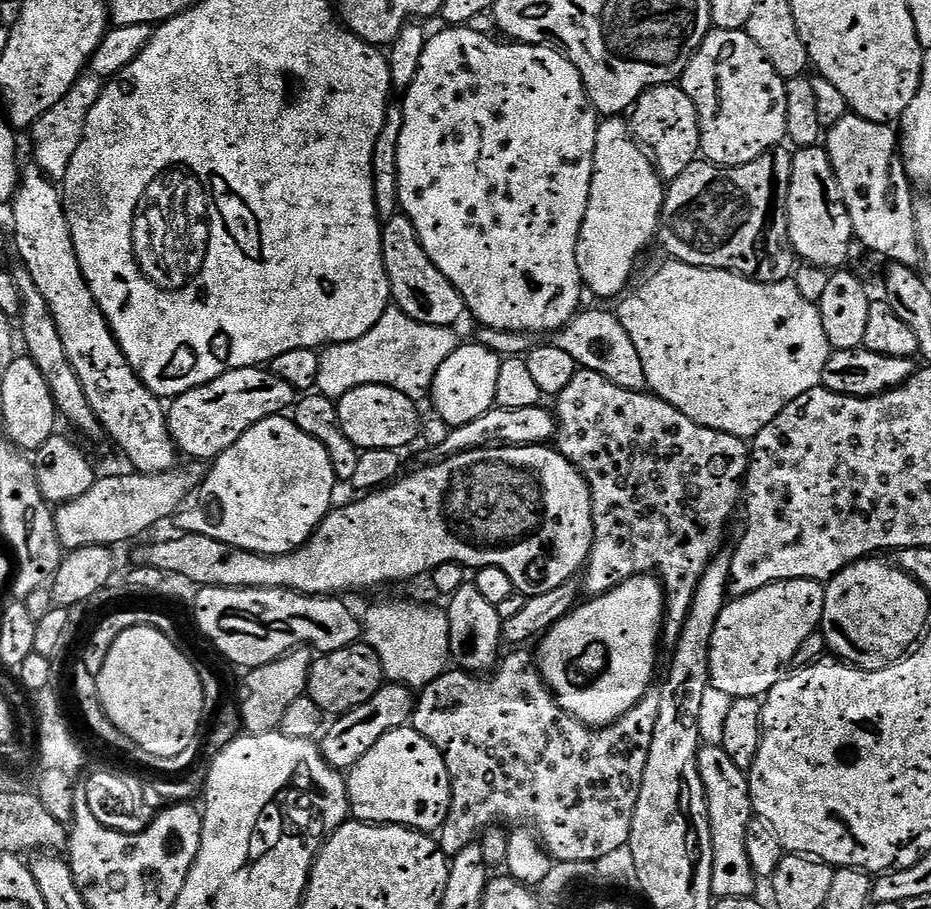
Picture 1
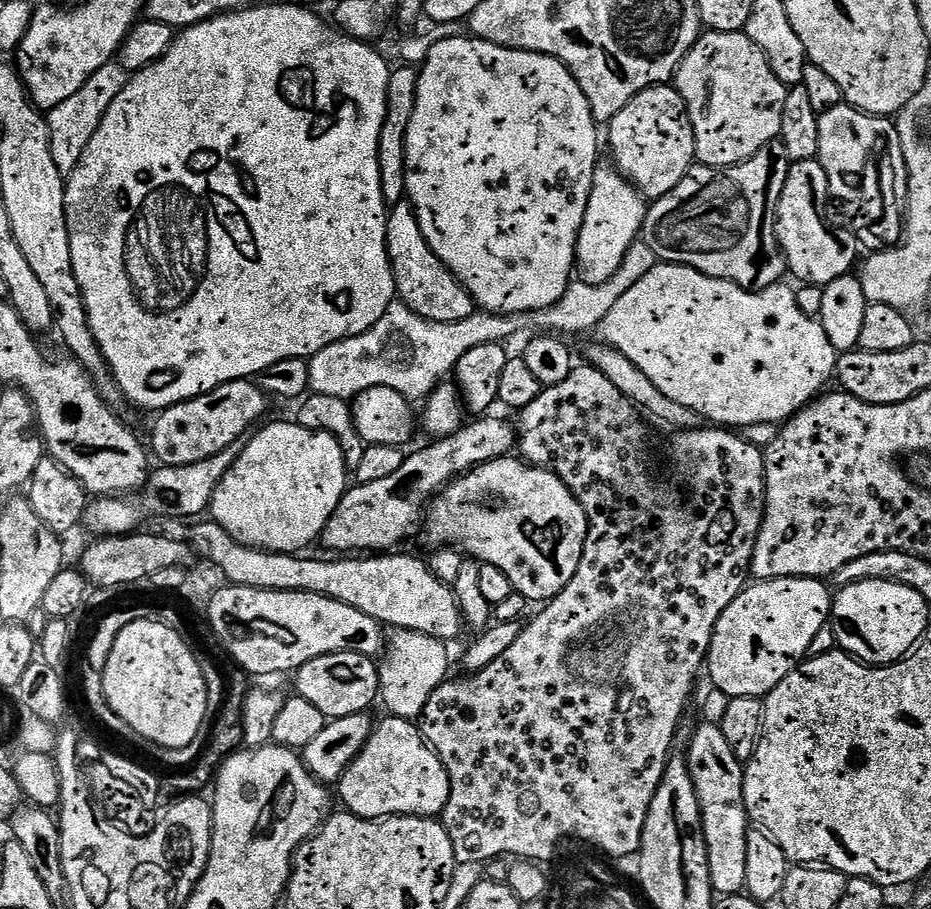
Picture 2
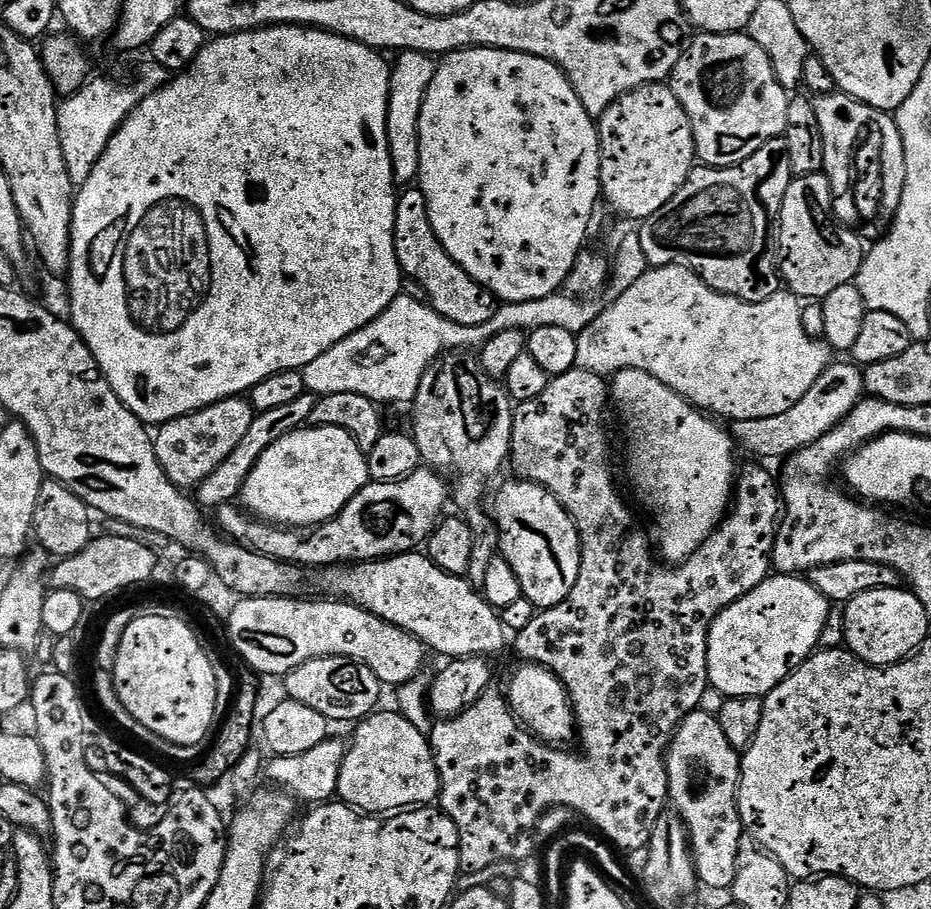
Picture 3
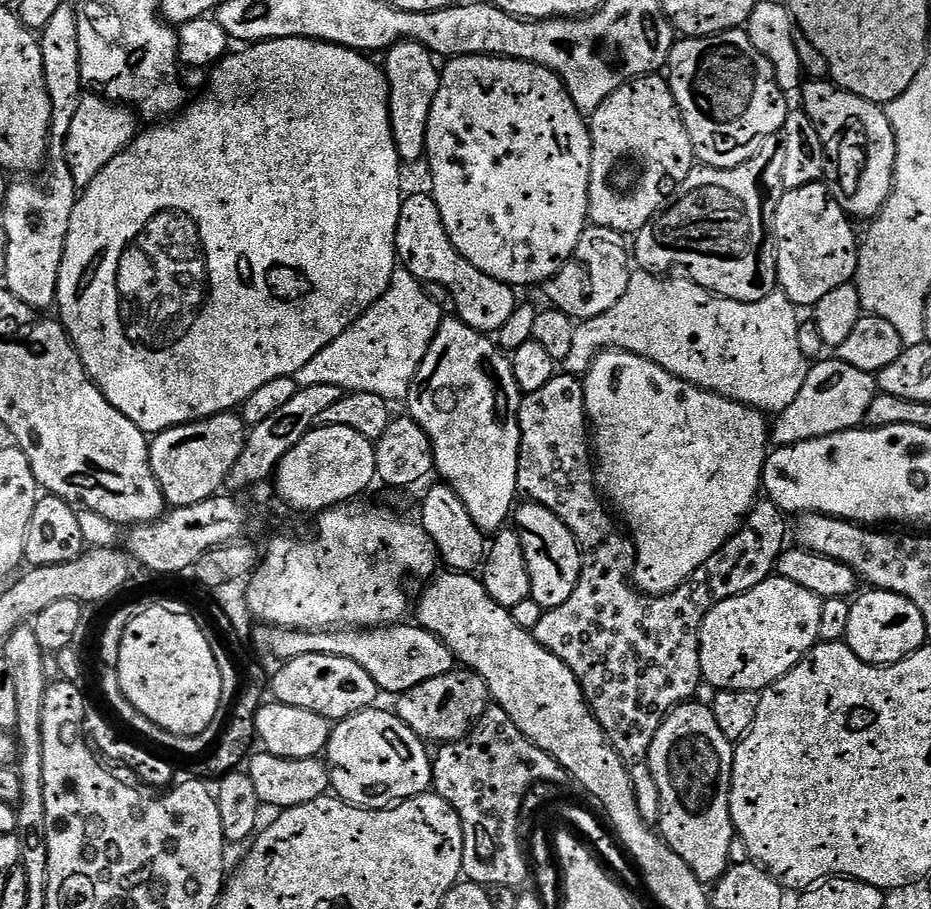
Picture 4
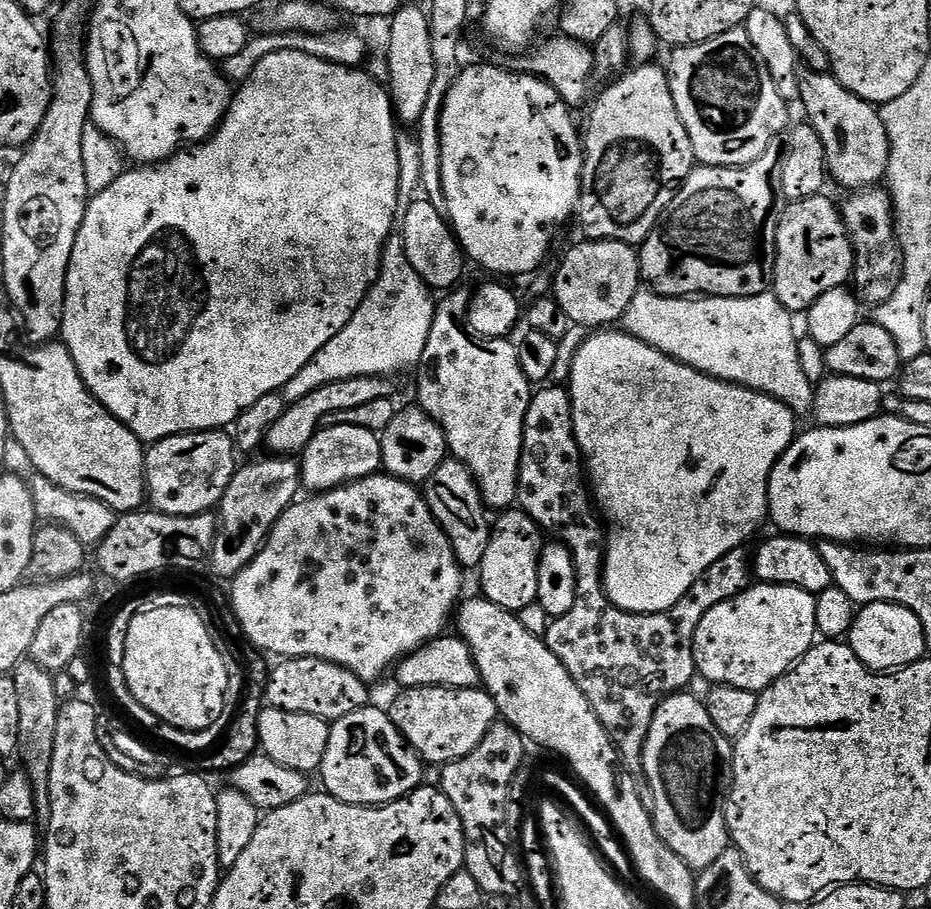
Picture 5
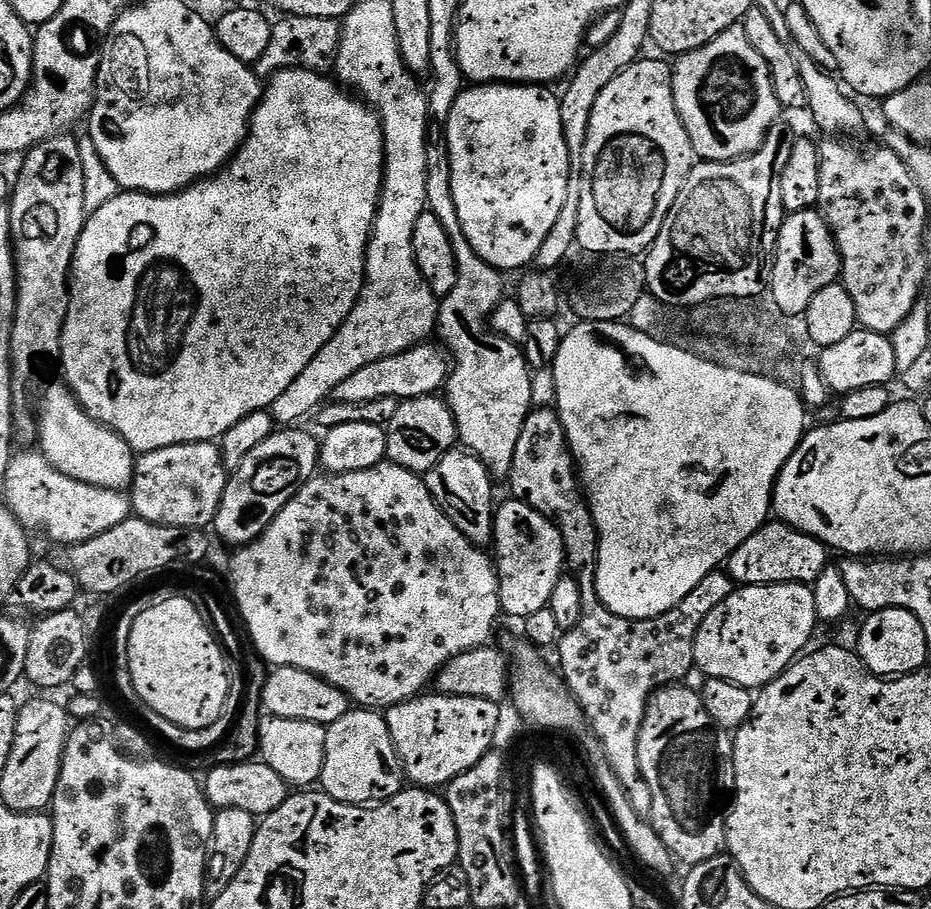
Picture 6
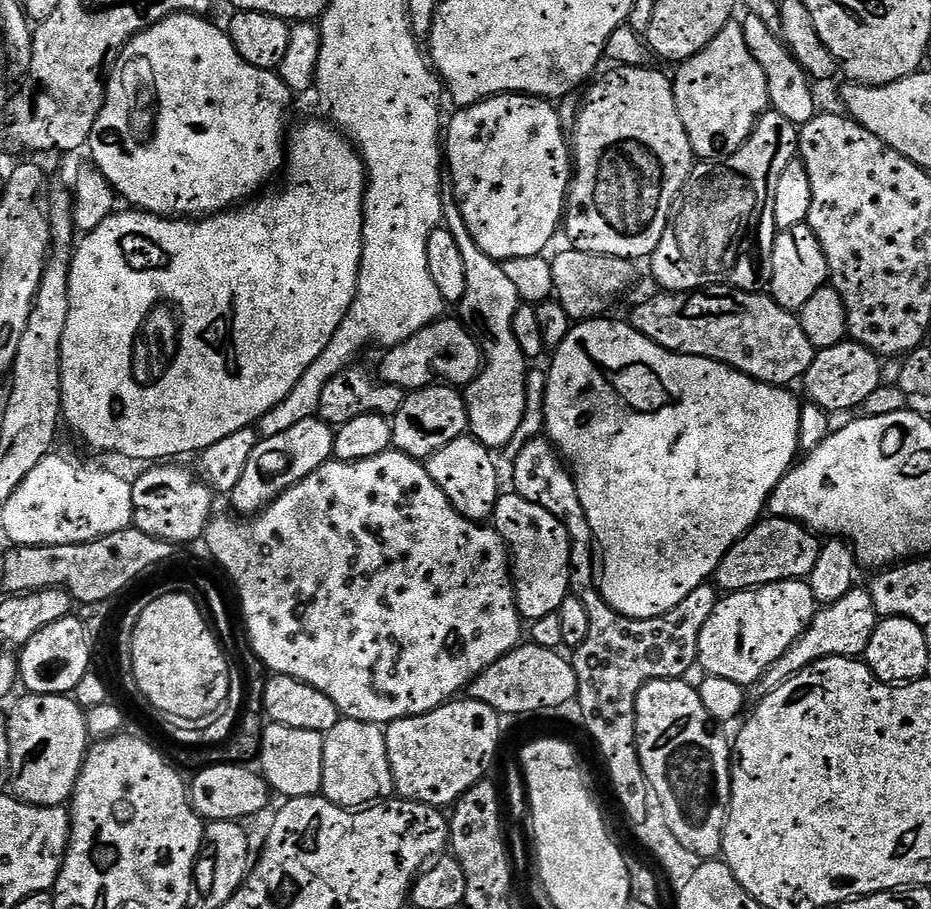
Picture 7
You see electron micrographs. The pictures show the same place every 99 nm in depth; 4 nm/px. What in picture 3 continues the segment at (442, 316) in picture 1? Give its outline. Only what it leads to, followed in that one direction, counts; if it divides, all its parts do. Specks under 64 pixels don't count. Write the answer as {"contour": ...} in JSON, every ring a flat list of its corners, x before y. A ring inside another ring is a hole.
{"contour":[[419,190,408,192,405,196,403,193,396,201,396,257,401,273,407,279,409,276,417,280,425,292,423,295,427,303,450,322,467,328,478,328,487,325,487,320,489,323,495,317,497,305,492,293,477,280,472,280,470,274,457,266,448,257,448,251,440,245,428,217,428,204,424,201,423,192]]}

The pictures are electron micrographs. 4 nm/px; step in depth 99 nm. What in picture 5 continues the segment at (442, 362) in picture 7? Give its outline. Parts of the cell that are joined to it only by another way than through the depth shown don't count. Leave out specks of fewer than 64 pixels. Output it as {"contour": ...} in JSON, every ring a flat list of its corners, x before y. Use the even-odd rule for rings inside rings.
{"contour":[[367,376,366,378,342,378,342,382,330,382,318,390,314,390,314,394,308,394,306,398,302,398,296,404,288,404,284,409,282,418,278,418,278,422,274,422,274,426,270,426,266,441,267,451,272,454,303,453,304,448,310,442,310,438,314,438,314,434,320,431,326,414,338,414,338,410,355,410,357,406,366,406,370,402,378,402,378,398,389,398,393,395,392,384,391,379,383,376]]}

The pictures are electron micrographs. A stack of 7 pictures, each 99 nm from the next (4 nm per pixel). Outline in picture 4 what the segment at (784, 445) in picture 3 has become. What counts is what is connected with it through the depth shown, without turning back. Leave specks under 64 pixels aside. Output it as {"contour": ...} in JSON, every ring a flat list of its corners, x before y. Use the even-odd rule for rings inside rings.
{"contour":[[820,358,809,367,808,377,798,390,798,398,786,406,775,417,770,428,770,440,773,445,789,448,791,444,801,444,807,440,817,440,830,434,848,432,861,427,867,421,874,398,878,395,878,380,858,366,850,366,838,358,826,360]]}

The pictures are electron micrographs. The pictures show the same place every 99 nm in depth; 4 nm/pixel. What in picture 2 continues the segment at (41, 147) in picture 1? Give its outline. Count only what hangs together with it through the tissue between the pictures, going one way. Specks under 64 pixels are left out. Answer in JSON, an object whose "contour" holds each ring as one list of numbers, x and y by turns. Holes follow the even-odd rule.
{"contour":[[113,62,102,66,98,74,94,74,74,94,71,98,66,98,62,106,54,106,51,112,47,113,48,133,50,134,50,154,54,154,54,166,67,178,78,166,86,146,90,146,90,138,94,138,94,130,102,122,106,110,110,110,110,102,122,94,122,90,128,84,130,79,129,73,120,67,119,63]]}

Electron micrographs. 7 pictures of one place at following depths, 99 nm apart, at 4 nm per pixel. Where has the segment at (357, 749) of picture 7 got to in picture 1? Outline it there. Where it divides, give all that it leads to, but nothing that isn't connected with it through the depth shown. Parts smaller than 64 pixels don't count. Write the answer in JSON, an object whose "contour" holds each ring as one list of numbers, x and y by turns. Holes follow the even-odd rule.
{"contour":[[410,726,382,734,382,738,378,738,378,742,374,742,374,746,370,746,370,750,366,750,363,758,350,769,346,779,351,815,365,824,399,824,402,828,436,834,446,822,452,801,452,783,444,755]]}

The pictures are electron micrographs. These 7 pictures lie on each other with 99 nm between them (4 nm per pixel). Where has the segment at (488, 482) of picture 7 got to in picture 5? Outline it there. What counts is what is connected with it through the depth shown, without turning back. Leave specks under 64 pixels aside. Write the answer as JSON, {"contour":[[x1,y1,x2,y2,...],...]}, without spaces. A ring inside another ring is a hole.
{"contour":[[445,459,426,482,426,499,436,523,452,543,452,554,456,563,464,570,479,569,480,563,486,558,486,548,492,541,494,532,490,527,490,518,488,520,484,514,486,505,480,494,480,485,472,472,460,460]]}

